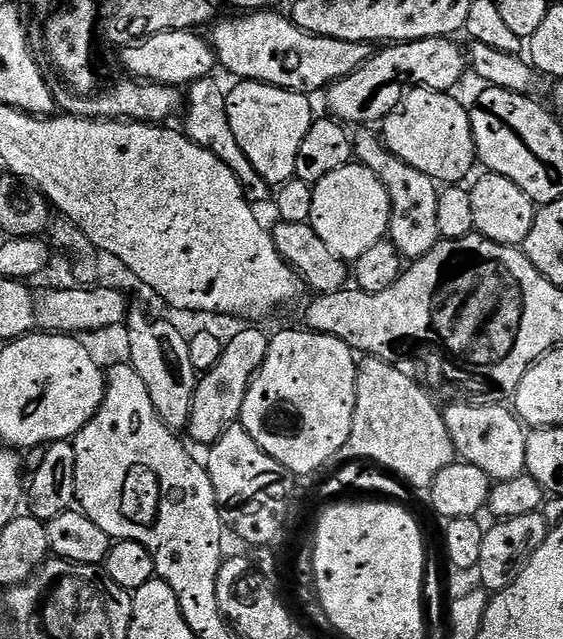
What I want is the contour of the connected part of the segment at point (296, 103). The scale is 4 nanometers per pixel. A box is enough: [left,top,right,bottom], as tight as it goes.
[225,81,315,185]

